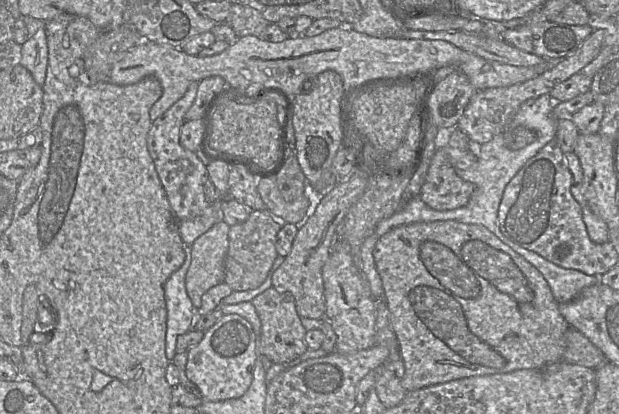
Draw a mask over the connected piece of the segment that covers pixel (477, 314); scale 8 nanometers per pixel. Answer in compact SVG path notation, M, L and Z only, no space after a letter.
M451 220L401 225L381 236L375 245L373 255L385 291L392 329L399 342L399 351L405 367L402 386L407 392L473 376L504 374L520 369L539 369L563 361L565 333L570 325L560 313L559 303L550 286L533 265L484 226Z

